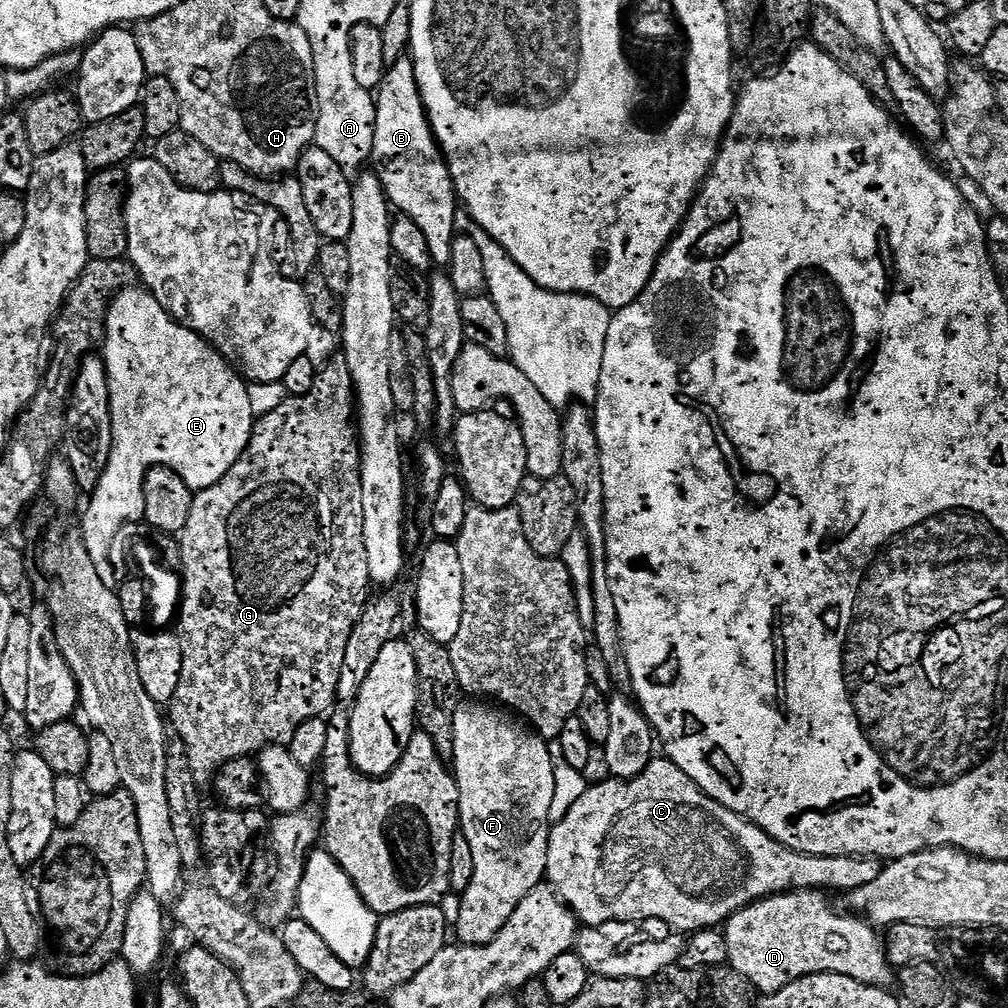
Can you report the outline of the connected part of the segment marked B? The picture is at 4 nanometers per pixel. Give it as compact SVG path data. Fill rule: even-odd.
M401 58L387 65L384 79L374 92L374 99L376 129L370 161L374 174L382 182L389 205L399 215L409 216L418 225L418 230L422 230L426 246L430 246L433 265L446 266L450 260L452 239L458 234L458 201L452 190L448 164L444 161L440 145L436 143L432 127L428 125L428 112L420 97L411 59Z

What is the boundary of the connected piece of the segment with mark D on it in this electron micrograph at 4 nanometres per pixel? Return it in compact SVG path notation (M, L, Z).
M793 890L778 896L755 900L729 916L722 928L727 963L742 978L746 978L757 993L777 992L803 976L810 974L842 974L875 988L888 988L894 980L894 969L884 953L877 929L867 920L855 915L835 912L825 893L820 890Z

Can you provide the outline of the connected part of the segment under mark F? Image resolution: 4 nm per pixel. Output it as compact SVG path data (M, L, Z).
M484 702L473 704L476 704L473 708L457 707L452 713L450 727L450 768L454 773L458 797L458 828L469 843L473 858L473 874L468 889L459 897L460 909L456 912L456 936L460 939L457 941L464 946L489 944L514 913L515 907L542 884L548 857L548 811L554 797L549 745L507 711Z

